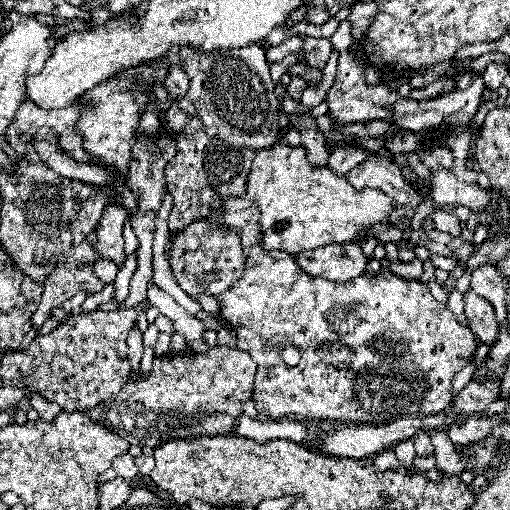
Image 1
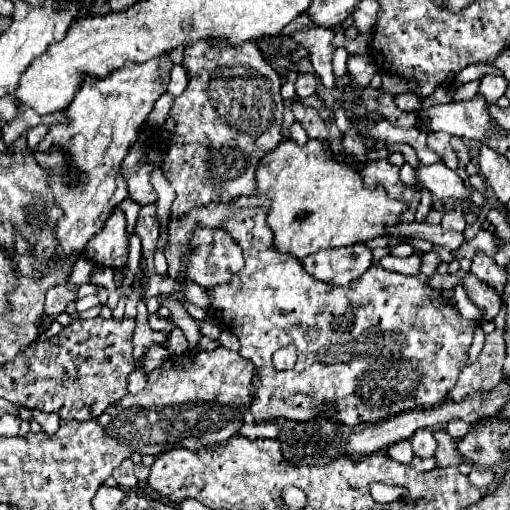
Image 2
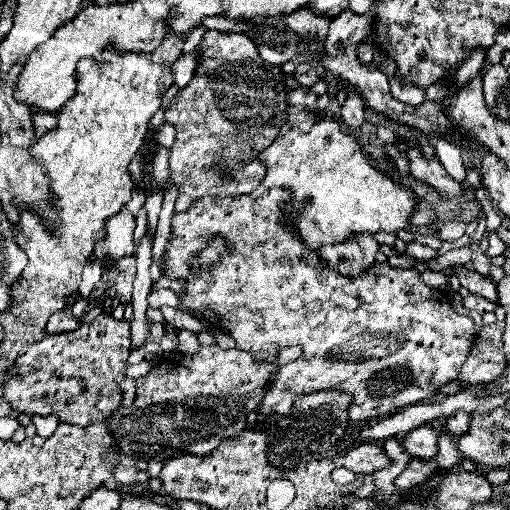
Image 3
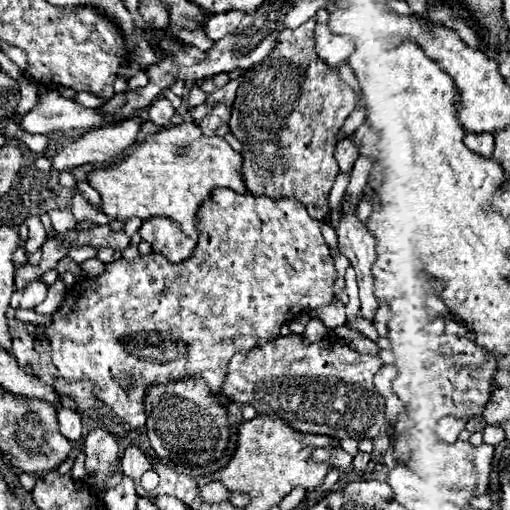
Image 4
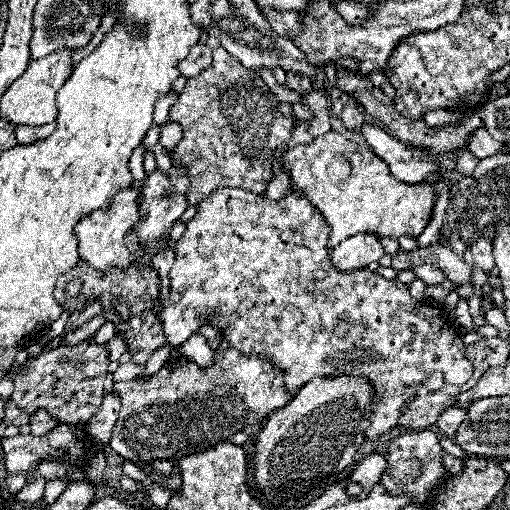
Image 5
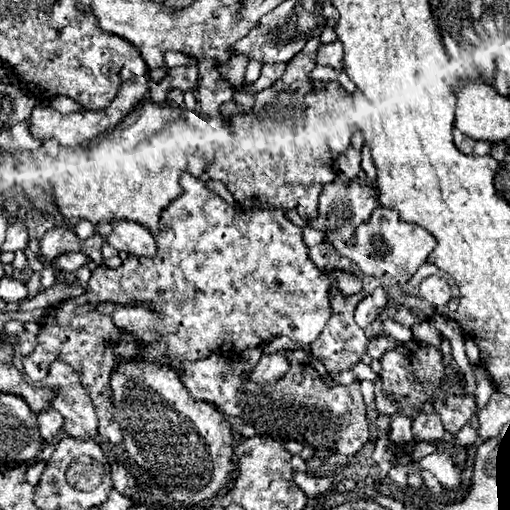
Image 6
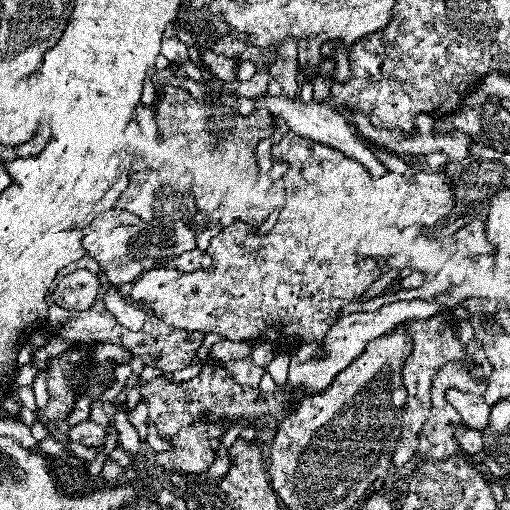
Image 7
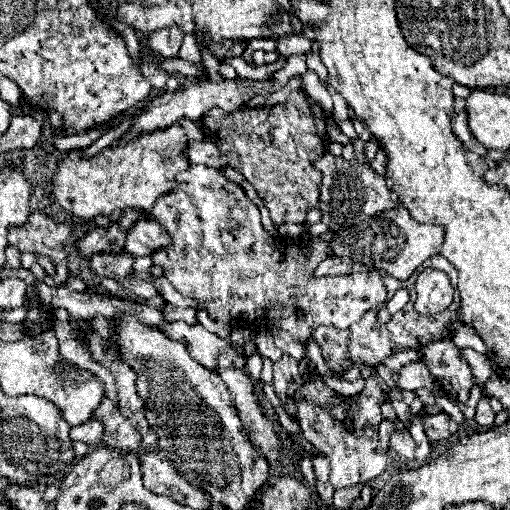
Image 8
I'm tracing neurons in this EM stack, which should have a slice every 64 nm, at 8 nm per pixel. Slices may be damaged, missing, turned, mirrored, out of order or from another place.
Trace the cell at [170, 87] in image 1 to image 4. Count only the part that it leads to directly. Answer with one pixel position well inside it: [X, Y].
[336, 49]

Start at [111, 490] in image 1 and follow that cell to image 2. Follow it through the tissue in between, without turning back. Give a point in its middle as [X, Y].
[108, 499]

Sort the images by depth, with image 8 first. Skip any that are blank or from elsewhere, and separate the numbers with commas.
8, 7, 6, 5, 4, 3, 2, 1

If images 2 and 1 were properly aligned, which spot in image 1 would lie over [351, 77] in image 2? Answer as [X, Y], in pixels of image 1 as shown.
[341, 79]

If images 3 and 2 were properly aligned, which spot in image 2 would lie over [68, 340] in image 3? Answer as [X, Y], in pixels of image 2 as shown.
[56, 341]

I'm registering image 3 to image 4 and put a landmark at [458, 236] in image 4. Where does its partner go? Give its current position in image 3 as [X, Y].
[64, 221]

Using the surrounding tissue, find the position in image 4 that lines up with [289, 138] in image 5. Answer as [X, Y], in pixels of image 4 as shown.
[227, 130]

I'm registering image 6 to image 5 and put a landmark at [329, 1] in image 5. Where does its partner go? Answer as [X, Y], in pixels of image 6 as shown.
[197, 0]

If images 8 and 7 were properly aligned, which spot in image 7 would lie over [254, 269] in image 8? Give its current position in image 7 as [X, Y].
[284, 274]

